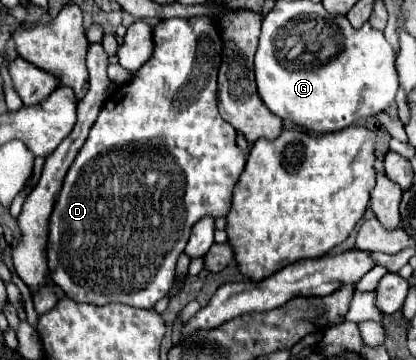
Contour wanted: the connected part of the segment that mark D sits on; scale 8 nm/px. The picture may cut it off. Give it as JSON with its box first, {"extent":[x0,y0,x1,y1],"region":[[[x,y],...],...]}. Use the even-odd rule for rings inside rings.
{"extent":[47,16,245,308],"region":[[[195,16],[189,20],[187,18],[161,20],[153,30],[153,42],[155,42],[155,52],[147,60],[147,64],[135,72],[133,82],[117,88],[105,102],[103,110],[99,112],[99,118],[95,120],[95,124],[89,132],[89,138],[85,140],[81,152],[73,160],[73,164],[63,180],[61,194],[57,198],[57,204],[55,204],[51,220],[49,220],[47,260],[49,260],[51,280],[75,302],[91,302],[95,306],[119,302],[119,304],[127,304],[133,308],[151,308],[157,300],[167,296],[167,292],[171,290],[171,286],[175,282],[177,256],[187,246],[191,226],[207,214],[219,218],[229,212],[231,200],[233,200],[233,190],[245,168],[245,152],[235,142],[237,130],[231,124],[227,124],[217,110],[217,70],[219,70],[221,60],[215,60],[215,56],[219,58],[219,54],[221,54],[221,40],[219,40],[219,32],[217,32],[213,20],[201,18],[201,16]]]}

